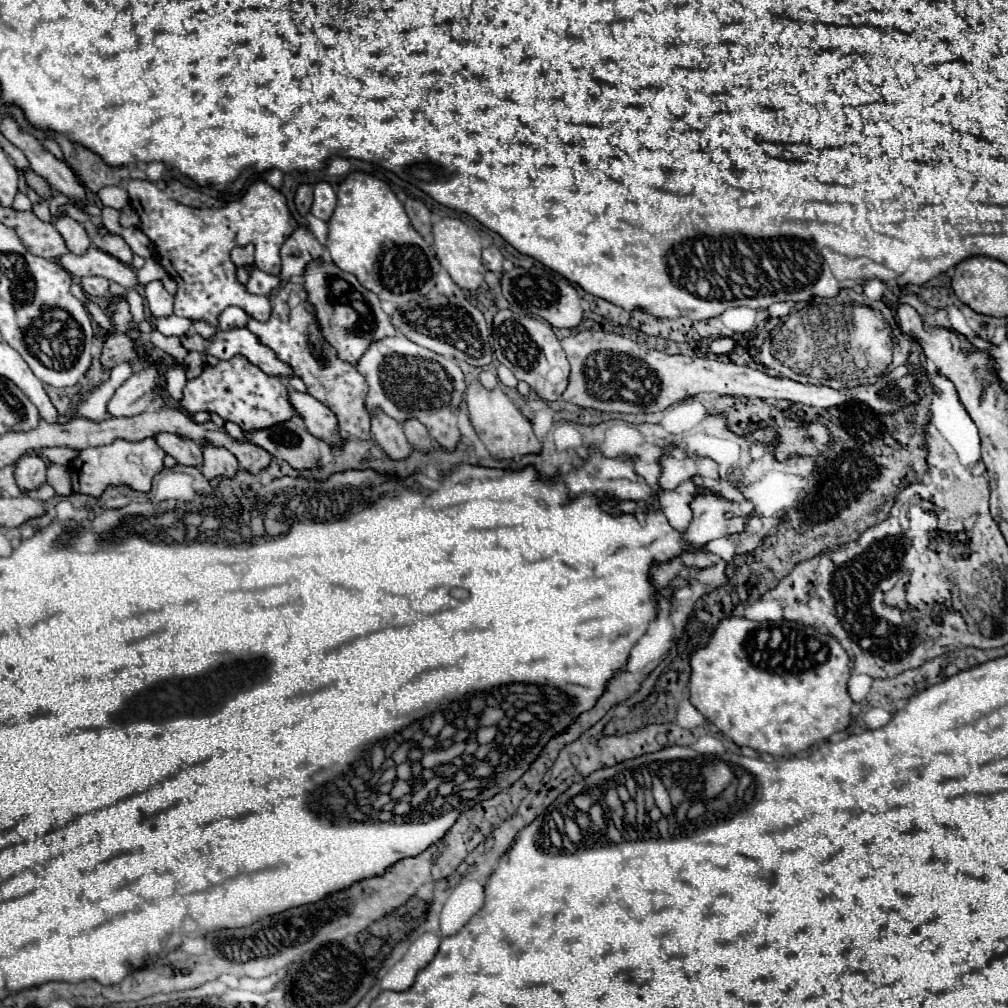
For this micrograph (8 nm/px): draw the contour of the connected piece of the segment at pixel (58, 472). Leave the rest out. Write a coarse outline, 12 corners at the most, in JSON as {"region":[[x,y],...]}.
{"region":[[48,466],[48,484],[58,496],[72,494],[66,466]]}

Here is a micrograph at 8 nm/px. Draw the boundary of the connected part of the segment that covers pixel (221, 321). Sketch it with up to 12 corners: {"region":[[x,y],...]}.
{"region":[[230,306],[218,316],[218,328],[242,328],[248,314]]}

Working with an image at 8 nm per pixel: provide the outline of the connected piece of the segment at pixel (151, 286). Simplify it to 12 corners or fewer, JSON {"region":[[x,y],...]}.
{"region":[[160,280],[146,284],[150,312],[172,314],[174,296],[166,292]]}

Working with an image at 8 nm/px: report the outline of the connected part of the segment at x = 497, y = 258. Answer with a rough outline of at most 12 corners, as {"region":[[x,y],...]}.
{"region":[[496,246],[482,250],[486,270],[502,274],[504,256]]}

